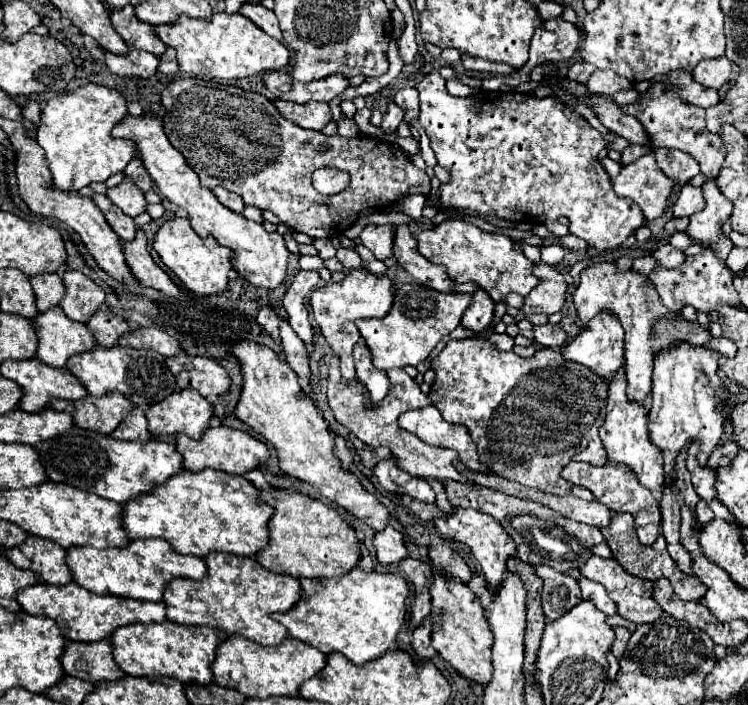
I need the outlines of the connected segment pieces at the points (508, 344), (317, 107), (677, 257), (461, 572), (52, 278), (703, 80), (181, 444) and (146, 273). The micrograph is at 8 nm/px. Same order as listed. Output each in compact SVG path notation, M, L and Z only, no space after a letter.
M490 334L490 338L488 338L498 350L512 350L512 346L514 346L514 340L508 336L508 334Z
M274 100L274 106L278 112L300 124L302 128L312 128L312 130L322 130L330 120L332 120L332 110L324 102L308 102L308 104L294 104L294 102L282 102Z
M662 242L656 250L654 250L654 258L658 260L658 264L660 266L672 266L672 268L676 268L678 264L682 264L684 260L686 260L686 254L680 250L680 248L676 248L676 246L672 246L672 244L668 244L668 242Z
M432 544L428 556L430 556L434 568L444 570L444 574L448 578L460 578L464 584L470 582L472 570L468 568L468 564L452 548L448 548L444 544Z
M38 274L38 276L32 276L30 282L36 294L36 306L40 312L50 310L58 306L58 302L62 302L62 294L66 286L62 286L62 278L58 274Z
M726 56L722 58L712 58L712 60L704 60L700 62L694 72L692 72L692 78L704 86L710 86L710 88L722 88L722 84L726 84L726 80L730 78L730 72L732 72L732 66L730 66L730 60Z
M218 426L218 428L206 430L202 440L192 440L186 434L178 434L176 448L182 454L184 466L190 472L200 472L204 468L214 468L214 470L222 470L222 472L228 472L228 474L244 474L248 470L260 468L270 458L270 450L264 442L256 440L248 432L234 430L234 428L228 428L228 426Z
M138 230L134 240L130 242L122 242L122 250L126 256L126 264L130 266L132 274L136 276L136 280L140 280L144 286L154 286L170 296L178 296L178 298L186 298L176 284L168 278L168 274L158 268L148 252L148 242L146 242L146 234L144 230Z

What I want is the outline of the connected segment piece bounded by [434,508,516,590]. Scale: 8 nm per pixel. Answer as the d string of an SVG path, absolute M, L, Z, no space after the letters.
M454 508L452 514L446 514L444 518L434 518L434 526L438 528L438 532L442 536L458 540L472 550L476 560L480 560L480 564L482 564L482 574L486 576L490 590L496 590L500 586L500 582L504 578L504 570L506 570L506 560L516 556L516 544L496 518L476 512L476 510Z

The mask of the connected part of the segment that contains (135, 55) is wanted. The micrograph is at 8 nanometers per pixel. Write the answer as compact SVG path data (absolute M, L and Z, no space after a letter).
M128 46L128 54L110 54L108 50L104 50L104 62L110 68L110 72L118 76L150 78L154 76L160 60L156 54Z

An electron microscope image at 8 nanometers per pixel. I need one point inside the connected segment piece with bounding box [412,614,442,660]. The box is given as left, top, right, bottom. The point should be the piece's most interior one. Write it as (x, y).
(421, 638)

